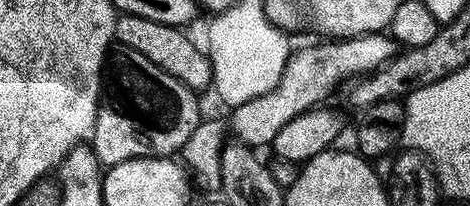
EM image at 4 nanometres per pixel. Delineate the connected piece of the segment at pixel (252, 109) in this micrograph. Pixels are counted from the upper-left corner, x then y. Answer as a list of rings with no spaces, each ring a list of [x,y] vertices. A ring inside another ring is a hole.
[[[386,33],[380,34],[364,34],[362,38],[347,38],[344,40],[325,40],[322,46],[309,46],[306,50],[301,50],[290,57],[287,68],[277,87],[269,94],[259,96],[255,100],[251,100],[247,104],[236,107],[232,111],[233,114],[233,135],[236,141],[241,142],[245,146],[252,148],[260,148],[259,146],[272,147],[273,141],[279,136],[279,132],[283,128],[287,128],[287,124],[291,124],[291,120],[295,120],[299,116],[303,116],[308,110],[320,107],[344,82],[352,83],[354,80],[368,78],[377,70],[381,70],[386,63],[393,61],[399,53],[399,44],[396,40]]]

